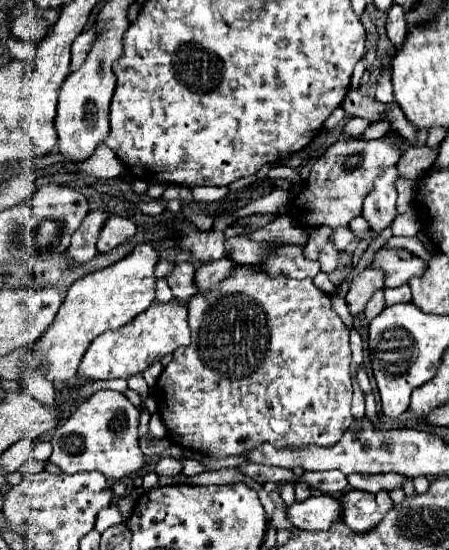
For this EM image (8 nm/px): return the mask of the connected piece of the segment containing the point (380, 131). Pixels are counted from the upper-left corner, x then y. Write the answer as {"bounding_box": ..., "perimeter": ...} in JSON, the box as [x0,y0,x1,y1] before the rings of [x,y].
{"bounding_box":[358,119,390,140],"perimeter":[[[388,119],[384,121],[378,121],[378,123],[374,123],[366,133],[361,134],[358,138],[372,140],[372,139],[380,139],[380,137],[384,137],[386,133],[388,133],[388,129],[390,129],[390,123],[388,123]]]}

